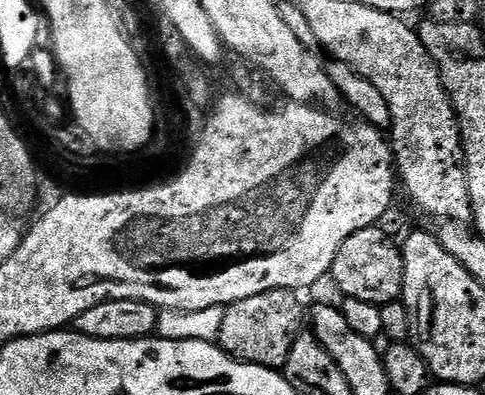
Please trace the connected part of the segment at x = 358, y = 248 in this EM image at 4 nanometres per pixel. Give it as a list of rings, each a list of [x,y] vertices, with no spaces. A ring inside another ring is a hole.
[[[369,226],[348,236],[348,240],[340,244],[340,252],[336,252],[336,260],[329,274],[335,278],[345,297],[362,300],[364,304],[381,308],[402,298],[404,284],[402,251],[399,243],[378,230],[377,226]]]

